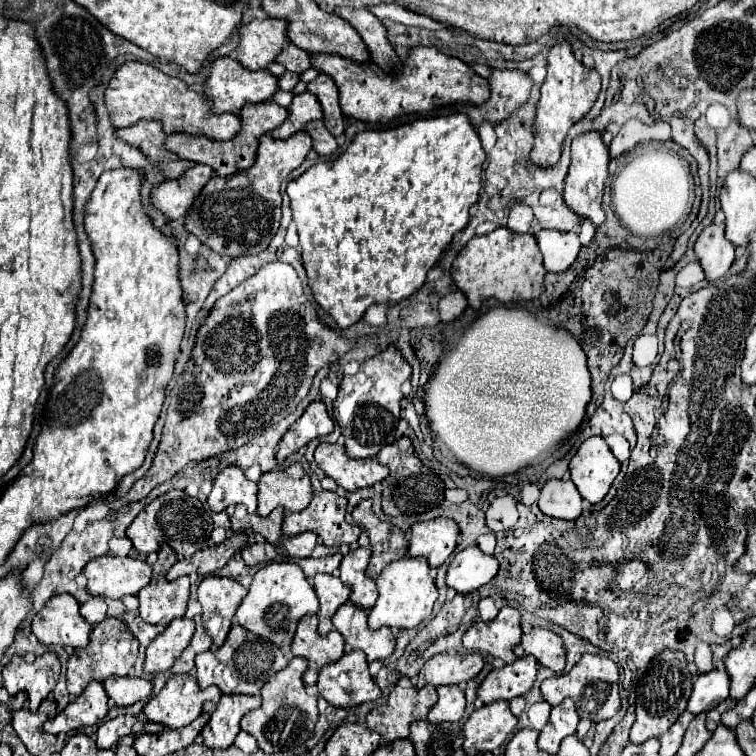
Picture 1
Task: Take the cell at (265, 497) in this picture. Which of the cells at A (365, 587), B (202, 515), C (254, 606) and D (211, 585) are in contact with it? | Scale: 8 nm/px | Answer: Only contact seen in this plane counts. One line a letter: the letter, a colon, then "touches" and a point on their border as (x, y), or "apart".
A: apart
B: apart
C: apart
D: apart

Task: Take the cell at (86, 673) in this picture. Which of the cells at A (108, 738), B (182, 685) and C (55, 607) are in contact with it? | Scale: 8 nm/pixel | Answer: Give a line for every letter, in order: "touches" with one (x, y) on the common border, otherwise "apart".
A: apart
B: apart
C: touches (88, 641)

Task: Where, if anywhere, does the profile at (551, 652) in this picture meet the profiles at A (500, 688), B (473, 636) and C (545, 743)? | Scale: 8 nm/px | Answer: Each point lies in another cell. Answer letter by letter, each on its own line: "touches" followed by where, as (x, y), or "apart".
A: touches (531, 655)
B: touches (515, 646)
C: apart

